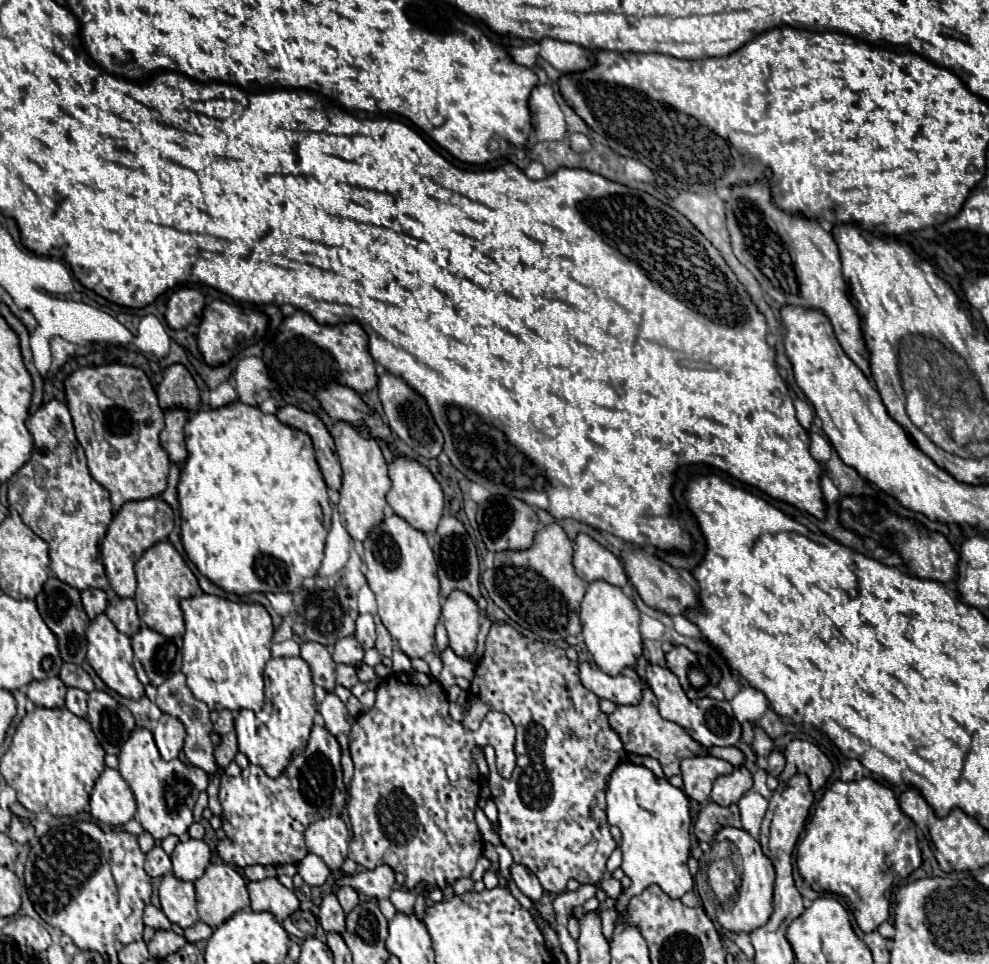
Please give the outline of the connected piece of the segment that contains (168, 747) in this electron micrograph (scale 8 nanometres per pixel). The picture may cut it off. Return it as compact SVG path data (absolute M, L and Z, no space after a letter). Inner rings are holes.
M162 714L158 718L152 734L154 734L154 742L156 742L164 760L176 758L184 746L184 740L186 740L184 724L178 718L172 718L170 714Z

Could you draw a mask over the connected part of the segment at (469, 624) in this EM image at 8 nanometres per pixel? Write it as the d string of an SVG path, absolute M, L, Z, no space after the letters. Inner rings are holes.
M452 590L442 604L442 620L448 630L450 648L460 658L472 656L480 630L480 610L474 598L462 590Z

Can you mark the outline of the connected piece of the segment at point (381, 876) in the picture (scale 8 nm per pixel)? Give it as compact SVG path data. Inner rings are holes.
M380 864L374 870L364 870L360 874L344 876L338 879L335 887L352 886L352 888L364 892L366 896L372 896L372 898L388 898L388 894L392 892L394 884L396 884L394 870L388 864Z

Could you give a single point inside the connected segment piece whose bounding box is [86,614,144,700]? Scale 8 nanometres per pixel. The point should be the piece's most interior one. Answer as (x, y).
(109, 652)

